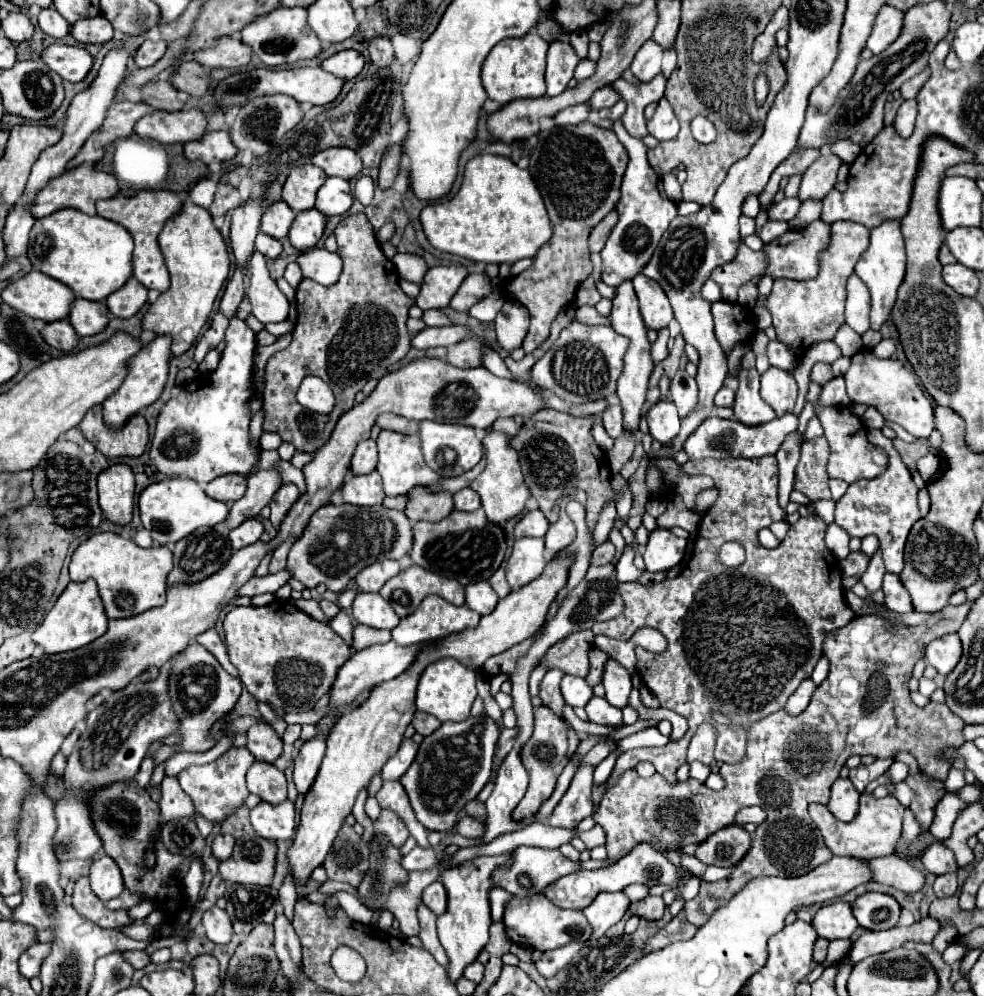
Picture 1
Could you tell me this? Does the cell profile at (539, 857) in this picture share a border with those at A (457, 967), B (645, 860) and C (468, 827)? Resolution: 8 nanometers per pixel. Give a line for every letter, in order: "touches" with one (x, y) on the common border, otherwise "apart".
A: touches (502, 867)
B: touches (559, 878)
C: apart

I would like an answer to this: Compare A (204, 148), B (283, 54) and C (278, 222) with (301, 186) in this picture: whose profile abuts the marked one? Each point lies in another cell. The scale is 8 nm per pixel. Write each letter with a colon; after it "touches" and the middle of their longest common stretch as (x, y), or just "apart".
A: apart
B: apart
C: touches (289, 206)

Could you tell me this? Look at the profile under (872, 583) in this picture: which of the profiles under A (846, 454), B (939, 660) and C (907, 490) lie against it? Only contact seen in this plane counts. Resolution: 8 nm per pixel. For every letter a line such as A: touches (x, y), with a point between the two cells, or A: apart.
A: apart
B: apart
C: touches (883, 561)

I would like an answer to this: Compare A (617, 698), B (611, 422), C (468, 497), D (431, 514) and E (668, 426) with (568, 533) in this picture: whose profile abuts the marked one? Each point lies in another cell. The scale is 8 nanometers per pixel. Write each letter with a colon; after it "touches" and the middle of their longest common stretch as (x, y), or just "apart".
A: apart
B: apart
C: apart
D: apart
E: apart

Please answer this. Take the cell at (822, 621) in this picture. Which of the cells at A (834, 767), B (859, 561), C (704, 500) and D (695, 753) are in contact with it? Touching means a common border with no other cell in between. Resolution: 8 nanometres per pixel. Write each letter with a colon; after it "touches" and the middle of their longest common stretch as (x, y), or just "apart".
A: touches (747, 739)
B: touches (840, 568)
C: touches (714, 501)
D: touches (693, 736)

